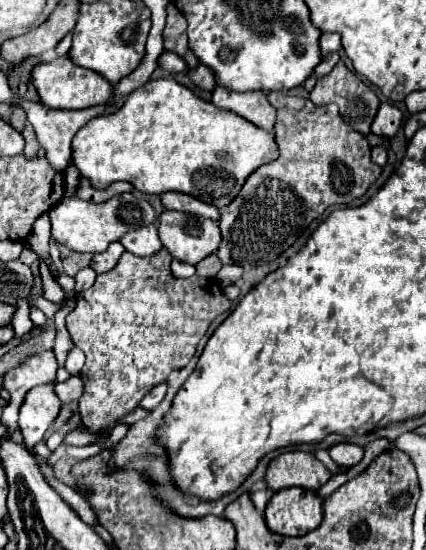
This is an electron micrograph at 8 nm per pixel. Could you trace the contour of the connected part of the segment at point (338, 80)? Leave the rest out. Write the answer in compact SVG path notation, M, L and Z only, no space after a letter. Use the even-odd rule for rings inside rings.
M339 61L333 71L325 77L321 77L313 89L313 93L309 95L309 99L315 103L315 105L327 105L327 103L335 103L339 107L339 113L341 117L345 119L347 125L351 125L355 131L359 131L361 135L367 135L371 131L371 123L377 115L377 109L379 109L379 99L377 95L353 73L349 73L349 69L343 65L343 61Z

